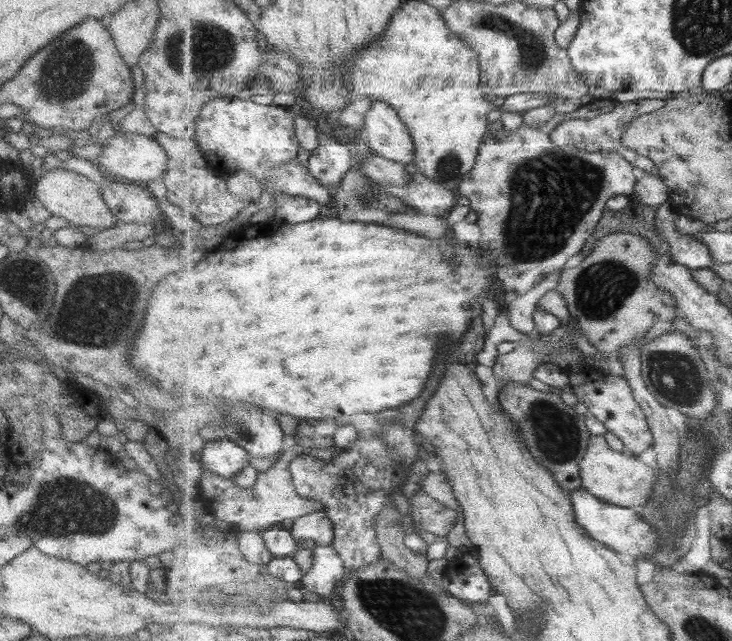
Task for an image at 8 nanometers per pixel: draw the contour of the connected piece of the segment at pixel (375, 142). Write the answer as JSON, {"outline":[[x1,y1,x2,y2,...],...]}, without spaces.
{"outline":[[372,100,364,117,364,150,400,162,415,164,415,140,409,126,385,101]]}

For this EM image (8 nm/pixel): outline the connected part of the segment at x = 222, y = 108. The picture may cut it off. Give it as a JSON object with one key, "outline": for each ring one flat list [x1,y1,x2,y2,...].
{"outline":[[235,96,219,97,201,109,195,140,215,173,228,179,239,170,251,171,265,188,269,187,267,173,271,169,299,156,296,120,287,107,256,104]]}

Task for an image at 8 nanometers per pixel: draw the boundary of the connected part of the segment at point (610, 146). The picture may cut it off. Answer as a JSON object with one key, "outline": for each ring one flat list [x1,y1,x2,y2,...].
{"outline":[[638,99,627,102,620,102,613,112,596,116,594,119,569,119,559,125,552,133,551,140,557,146,580,148,587,152,603,151,617,152,626,157,635,167,647,173,659,175,659,168,654,160,647,155,639,154,636,150,626,147,623,144,624,132,631,126,635,118,647,113,655,112,665,106,666,100,663,99]]}

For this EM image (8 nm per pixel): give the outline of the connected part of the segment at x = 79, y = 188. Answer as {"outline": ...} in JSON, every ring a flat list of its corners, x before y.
{"outline":[[49,169,45,171,34,184,34,196,41,202,41,206,51,215,65,218,71,225,86,230,87,228,107,229,118,221,109,212,109,208,99,192,98,184,87,177,63,169]]}

